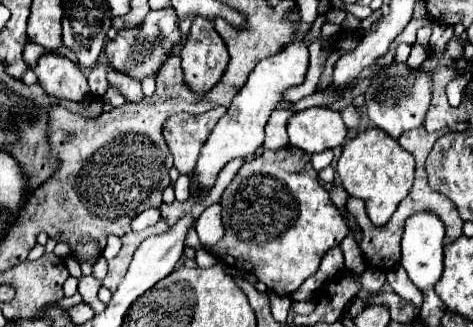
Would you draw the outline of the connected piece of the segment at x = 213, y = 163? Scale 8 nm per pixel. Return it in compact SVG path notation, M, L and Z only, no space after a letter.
M304 38L292 40L278 54L274 54L266 60L260 60L256 64L256 68L248 76L248 82L234 96L228 112L220 118L220 122L216 124L216 128L212 130L210 138L206 140L206 144L200 152L198 166L196 166L198 188L192 194L198 194L200 190L210 188L216 182L218 172L232 158L254 154L254 150L264 142L264 128L266 128L266 122L268 122L270 114L280 106L286 90L290 90L294 86L300 86L304 82L306 72L308 72L308 46L306 46Z

